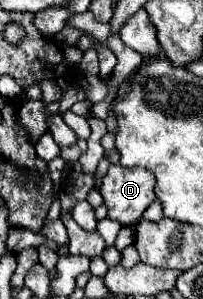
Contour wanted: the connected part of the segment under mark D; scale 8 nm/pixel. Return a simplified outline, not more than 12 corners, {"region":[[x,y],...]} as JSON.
{"region":[[111,165],[101,183],[109,217],[133,227],[155,201],[147,169]]}

